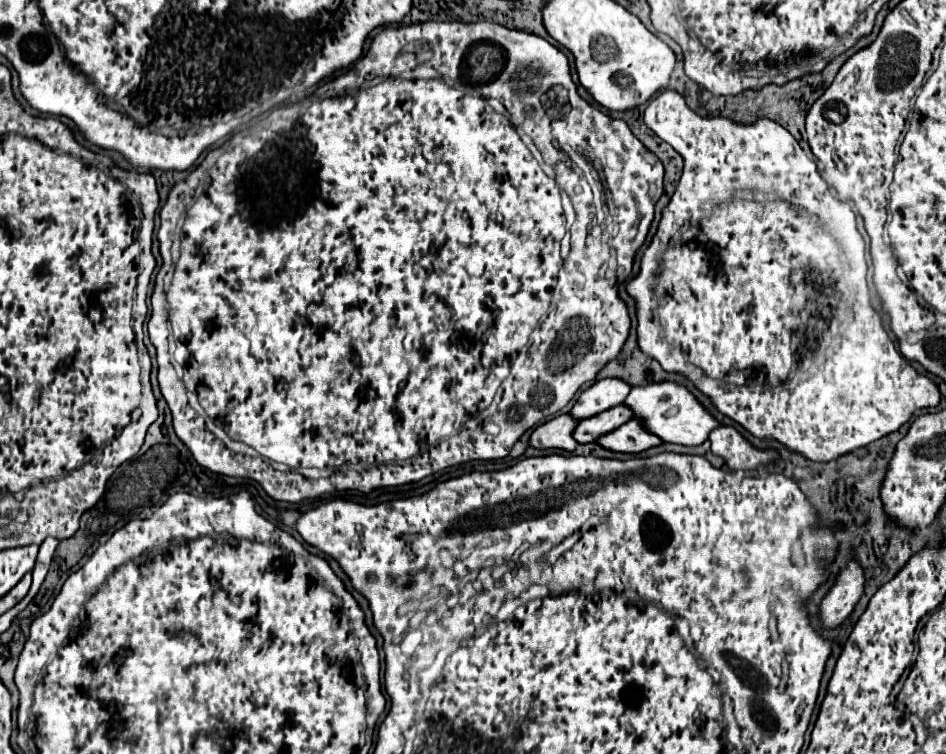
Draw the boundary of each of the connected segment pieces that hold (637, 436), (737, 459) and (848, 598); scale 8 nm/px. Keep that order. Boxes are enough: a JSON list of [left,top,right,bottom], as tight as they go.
[[596,420,662,454],[710,426,778,470],[820,560,864,628]]

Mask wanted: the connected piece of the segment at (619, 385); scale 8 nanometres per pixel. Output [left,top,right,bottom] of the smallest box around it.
[570,378,630,420]

